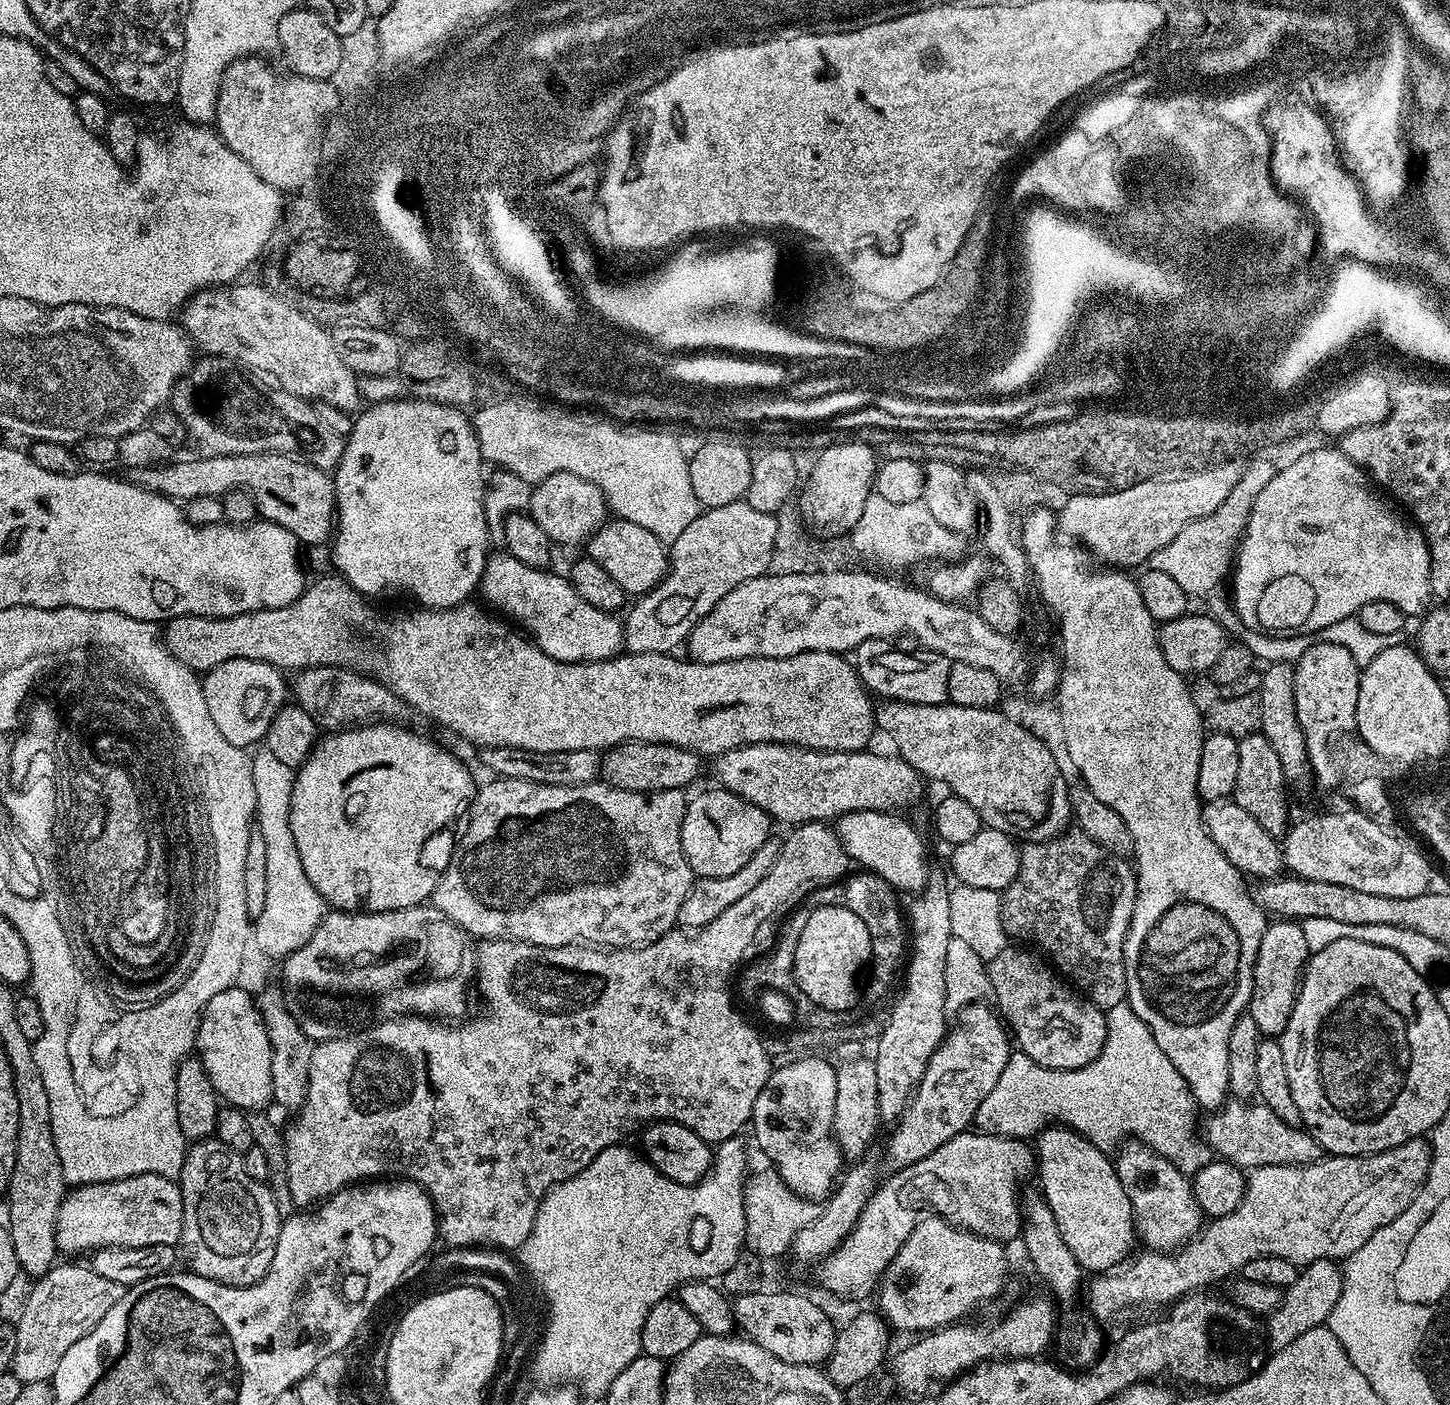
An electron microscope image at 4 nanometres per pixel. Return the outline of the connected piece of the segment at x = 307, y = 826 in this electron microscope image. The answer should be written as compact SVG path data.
M380 722L375 726L357 726L343 729L339 734L328 734L317 739L312 753L306 762L295 769L296 781L292 784L290 794L290 834L294 834L294 846L298 846L298 858L302 858L302 870L306 870L306 878L314 882L314 890L324 899L325 905L342 912L393 912L399 908L414 908L423 905L436 889L437 873L431 872L424 865L424 843L435 832L452 824L460 815L471 809L472 797L478 791L477 781L472 781L472 772L452 752L447 752L440 744L411 732L408 726L396 722Z

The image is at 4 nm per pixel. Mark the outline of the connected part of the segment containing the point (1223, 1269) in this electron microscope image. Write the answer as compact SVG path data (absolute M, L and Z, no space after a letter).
M1427 1139L1402 1142L1390 1150L1375 1152L1369 1156L1333 1156L1306 1166L1262 1166L1247 1173L1247 1184L1243 1198L1237 1202L1237 1208L1224 1217L1209 1219L1200 1229L1200 1233L1177 1252L1141 1251L1127 1262L1091 1277L1092 1285L1087 1285L1087 1311L1097 1321L1105 1322L1111 1316L1132 1308L1135 1304L1164 1304L1192 1294L1197 1290L1207 1289L1208 1284L1219 1280L1227 1281L1235 1277L1254 1258L1277 1256L1286 1258L1291 1264L1303 1266L1319 1260L1346 1258L1358 1250L1382 1226L1394 1222L1410 1202L1428 1176L1432 1165L1432 1150Z

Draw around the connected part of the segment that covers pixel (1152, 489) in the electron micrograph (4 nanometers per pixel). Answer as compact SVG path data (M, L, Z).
M1230 464L1228 468L1216 468L1204 475L1186 476L1176 483L1142 484L1116 496L1064 500L1058 508L1059 522L1068 532L1084 537L1091 555L1096 555L1101 565L1133 570L1139 564L1147 565L1148 559L1162 550L1162 546L1174 542L1182 524L1218 510L1242 474L1240 468L1232 468Z

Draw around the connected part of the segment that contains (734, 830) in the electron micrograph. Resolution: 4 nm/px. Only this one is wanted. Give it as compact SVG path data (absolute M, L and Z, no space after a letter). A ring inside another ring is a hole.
M712 786L709 792L700 792L688 800L688 808L682 818L682 854L686 854L686 862L696 878L726 878L730 874L742 870L754 854L773 835L774 821L766 815L754 802L746 802L738 798L738 794L728 792L719 786Z

